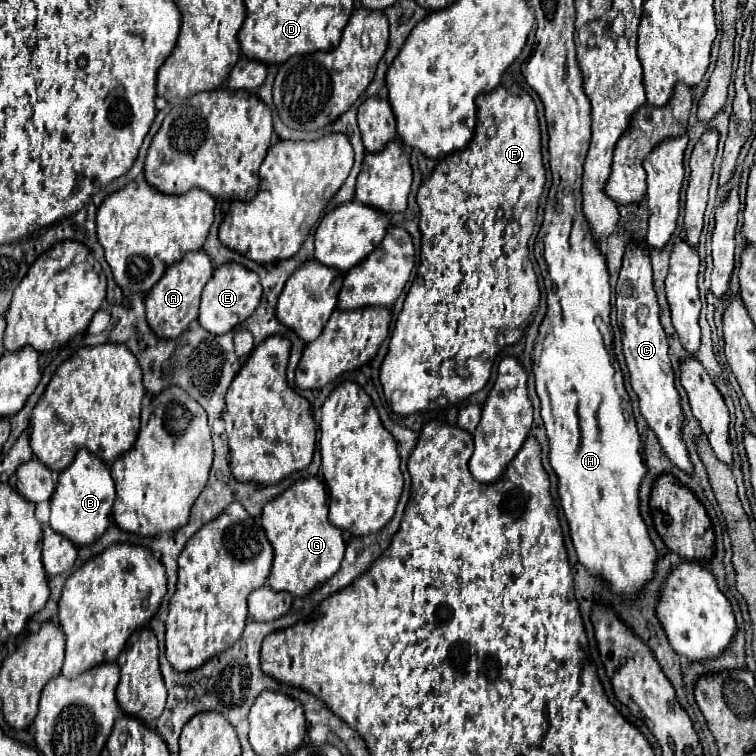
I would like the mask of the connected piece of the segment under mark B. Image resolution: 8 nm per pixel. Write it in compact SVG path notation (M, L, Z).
M79 449L75 461L67 469L63 469L63 473L59 473L55 493L49 499L51 509L49 525L53 531L61 533L75 545L89 545L95 539L99 539L107 529L113 501L115 501L115 483L111 479L107 465L99 457L95 457L95 453Z

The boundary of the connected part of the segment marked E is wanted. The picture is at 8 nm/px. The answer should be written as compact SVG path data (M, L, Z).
M225 263L215 269L211 281L205 285L201 295L201 309L199 309L199 323L213 335L229 333L233 327L243 323L259 305L261 299L261 283L255 271L245 269L239 263Z

